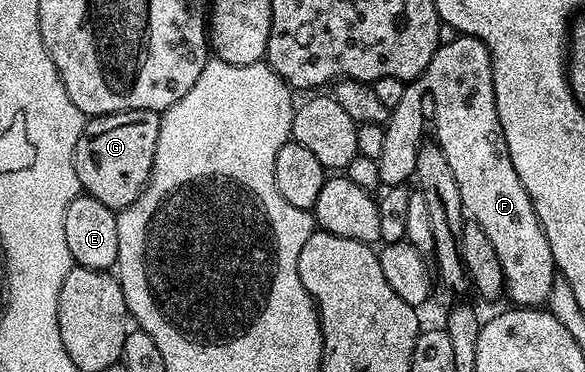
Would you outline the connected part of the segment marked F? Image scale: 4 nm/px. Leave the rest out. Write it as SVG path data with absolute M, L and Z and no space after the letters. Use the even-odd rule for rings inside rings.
M470 36L462 39L459 46L438 47L431 62L426 66L424 74L406 83L402 99L397 106L390 109L389 119L383 126L383 154L378 160L380 183L384 187L400 187L408 183L415 173L416 160L421 147L421 140L419 140L421 128L425 126L419 114L419 100L423 92L429 92L431 98L435 98L435 118L431 122L431 128L437 131L435 144L443 157L447 158L447 163L455 174L464 215L479 226L483 226L483 234L491 238L491 246L495 246L495 254L499 254L499 266L503 266L505 275L504 295L510 296L513 299L510 301L517 306L544 305L551 294L553 281L558 279L559 273L553 262L547 234L543 234L531 198L527 190L523 190L523 182L519 182L519 174L515 174L515 166L511 166L511 154L507 150L507 142L503 138L503 126L499 122L499 114L495 106L493 63L487 46L482 40Z

